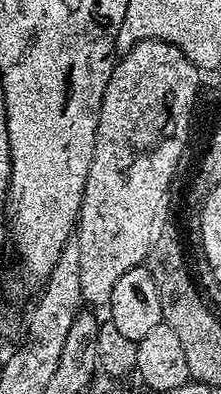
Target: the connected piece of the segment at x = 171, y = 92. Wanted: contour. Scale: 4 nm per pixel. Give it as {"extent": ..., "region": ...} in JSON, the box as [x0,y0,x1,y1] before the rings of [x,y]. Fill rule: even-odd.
{"extent":[75,41,200,306],"region":[[[141,41],[135,47],[131,47],[131,51],[120,54],[119,60],[114,64],[107,83],[107,91],[103,91],[101,111],[97,114],[95,151],[91,159],[89,174],[85,180],[85,190],[81,200],[81,214],[77,216],[77,228],[75,230],[75,240],[79,247],[80,286],[82,288],[82,299],[86,306],[108,306],[111,291],[115,291],[115,283],[119,283],[120,277],[127,275],[127,271],[131,271],[136,265],[143,265],[144,263],[142,254],[148,248],[153,213],[158,209],[159,203],[163,203],[165,182],[169,180],[174,162],[177,161],[177,155],[180,152],[181,142],[184,140],[185,119],[188,117],[189,101],[192,101],[196,78],[200,74],[197,66],[194,65],[191,59],[187,59],[187,55],[183,55],[183,51],[179,51],[179,47],[175,47],[166,41]]]}

